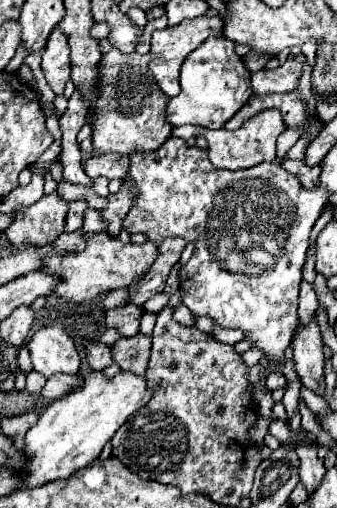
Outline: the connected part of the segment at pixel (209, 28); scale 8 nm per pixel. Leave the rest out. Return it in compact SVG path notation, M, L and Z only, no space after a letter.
M195 17L191 21L183 21L175 27L167 27L163 31L153 31L153 39L151 39L151 63L149 63L149 69L153 71L153 77L157 77L157 85L161 87L161 91L165 91L167 97L175 97L179 95L181 87L179 87L179 69L181 69L181 63L185 61L185 57L195 49L199 47L207 37L213 37L213 35L221 35L223 33L223 19L221 17Z

